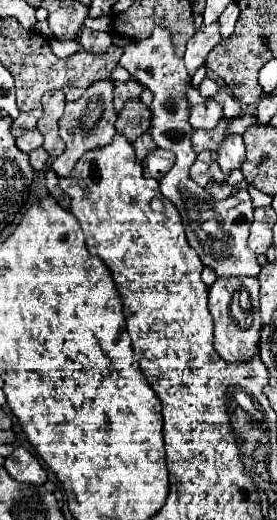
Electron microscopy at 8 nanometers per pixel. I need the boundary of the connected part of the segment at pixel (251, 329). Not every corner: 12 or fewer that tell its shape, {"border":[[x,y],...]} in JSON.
{"border":[[217,278],[209,288],[215,350],[257,350],[259,280]]}

